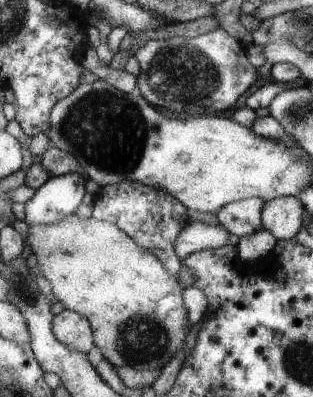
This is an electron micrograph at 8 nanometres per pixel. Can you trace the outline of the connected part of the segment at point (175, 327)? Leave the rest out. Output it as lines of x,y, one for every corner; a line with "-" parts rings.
76,214
68,215
67,218
56,223
56,225
28,225
27,241
31,248
31,256
36,260
39,273
49,281
52,286
52,297
56,298
56,301
60,302
65,310
75,311
80,313
84,319
88,319
90,329
93,333
93,342
100,351
106,361
110,361
112,365
116,367
122,367
122,365
128,365
136,371
160,371
162,367
167,366
168,363
175,359
176,353
186,345
186,339
188,339
188,308
184,303
183,293
184,287
180,285
179,279
172,275
172,272
163,263
160,263
159,259
156,259
155,255
152,255
151,251
144,251
144,248
140,247
140,244
136,243
136,240
129,236
123,229
119,228
116,224
109,223
104,220
97,220
94,217
80,218

